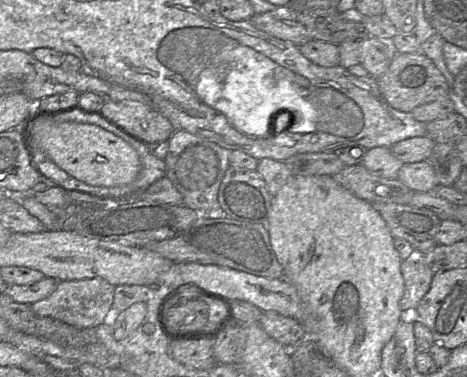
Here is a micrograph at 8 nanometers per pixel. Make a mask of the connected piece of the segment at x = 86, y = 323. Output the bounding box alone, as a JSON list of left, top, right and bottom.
[31,278,115,329]

